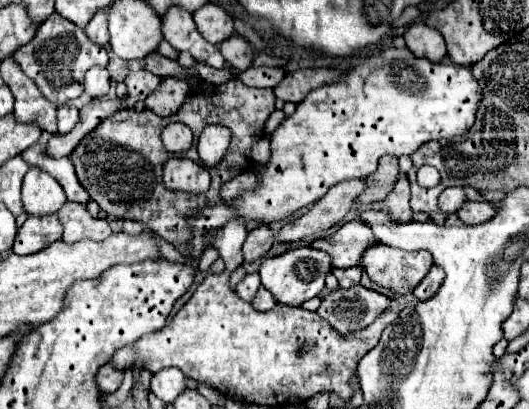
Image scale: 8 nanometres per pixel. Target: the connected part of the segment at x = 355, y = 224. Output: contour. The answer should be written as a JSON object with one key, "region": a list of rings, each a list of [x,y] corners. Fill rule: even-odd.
{"region":[[[355,218],[351,222],[345,222],[333,236],[313,240],[309,246],[329,252],[333,256],[335,268],[349,268],[361,264],[363,252],[375,246],[375,236],[367,222]]]}

